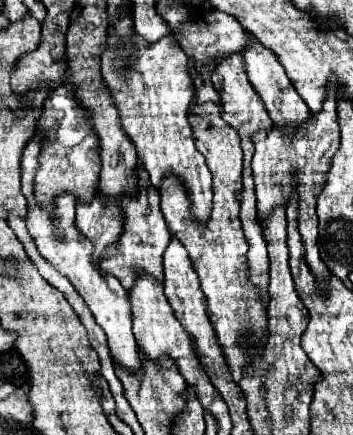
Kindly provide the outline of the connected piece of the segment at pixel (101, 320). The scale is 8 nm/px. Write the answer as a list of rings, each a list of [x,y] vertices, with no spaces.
[[[30,140],[28,146],[24,148],[22,154],[22,194],[28,200],[28,216],[26,216],[26,226],[28,232],[32,234],[40,254],[54,264],[78,290],[78,294],[84,298],[84,302],[88,304],[88,308],[94,314],[96,324],[106,332],[108,336],[108,346],[110,346],[110,354],[114,364],[118,364],[120,368],[136,374],[142,366],[140,360],[140,352],[136,348],[134,336],[132,336],[132,308],[130,308],[130,300],[128,300],[128,292],[122,288],[122,284],[112,278],[112,276],[102,276],[98,272],[98,266],[90,264],[90,256],[92,256],[92,244],[82,238],[76,230],[74,224],[74,210],[76,210],[76,200],[72,196],[60,196],[56,198],[56,216],[62,228],[64,238],[56,240],[56,236],[52,234],[52,216],[48,212],[44,212],[38,202],[32,196],[32,188],[34,188],[34,174],[36,174],[36,166],[38,166],[38,150],[40,150],[40,140]]]

